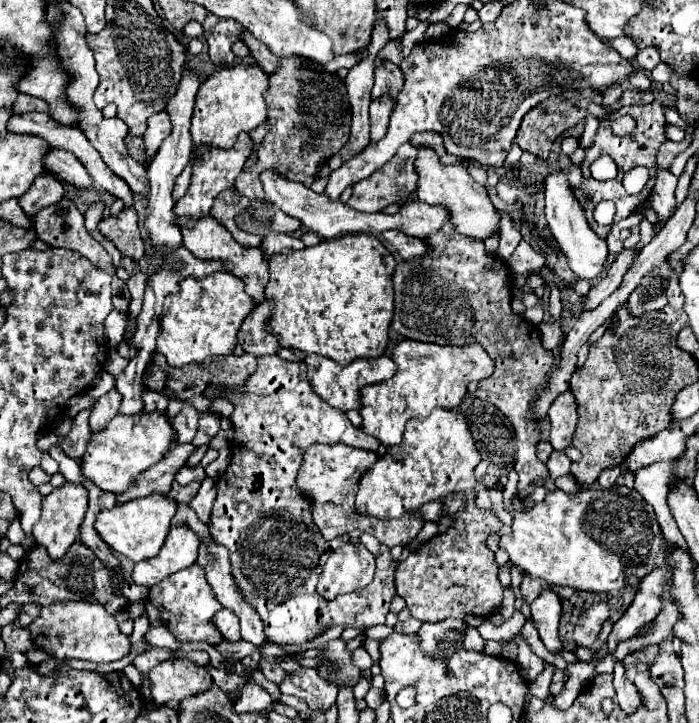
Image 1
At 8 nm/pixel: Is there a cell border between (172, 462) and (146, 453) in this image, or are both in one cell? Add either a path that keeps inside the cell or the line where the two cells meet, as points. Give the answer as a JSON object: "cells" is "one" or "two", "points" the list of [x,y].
{"cells":"two","points":[[116,494],[124,493],[127,489],[134,487],[139,475],[149,469],[149,467],[159,463],[173,448],[174,444],[178,442]]}

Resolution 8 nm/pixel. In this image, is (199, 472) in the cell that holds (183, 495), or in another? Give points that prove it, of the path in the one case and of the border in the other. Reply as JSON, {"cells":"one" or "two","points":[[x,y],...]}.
{"cells":"two","points":[[175,480],[177,481],[177,483],[186,486],[194,482],[200,482]]}

